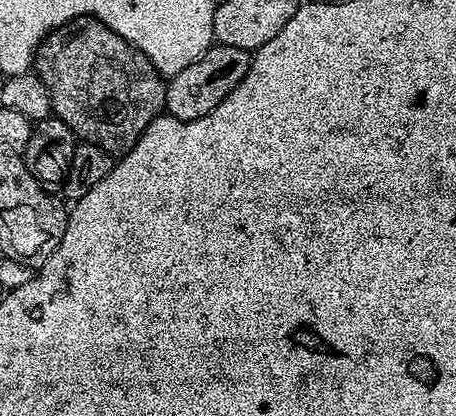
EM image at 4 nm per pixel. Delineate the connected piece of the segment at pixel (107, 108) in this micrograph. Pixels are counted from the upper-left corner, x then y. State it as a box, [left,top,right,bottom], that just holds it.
[34,20,165,156]

